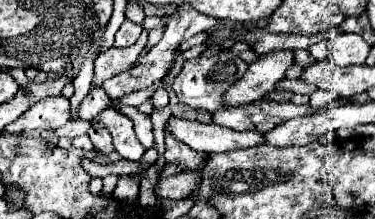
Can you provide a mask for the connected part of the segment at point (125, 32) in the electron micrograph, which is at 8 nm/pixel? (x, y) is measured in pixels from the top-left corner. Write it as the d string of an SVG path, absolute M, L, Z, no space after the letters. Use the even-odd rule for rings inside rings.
M124 20L120 30L116 32L116 42L114 42L114 48L126 48L126 46L132 46L138 36L142 32L142 26L140 24L134 24L130 20Z

